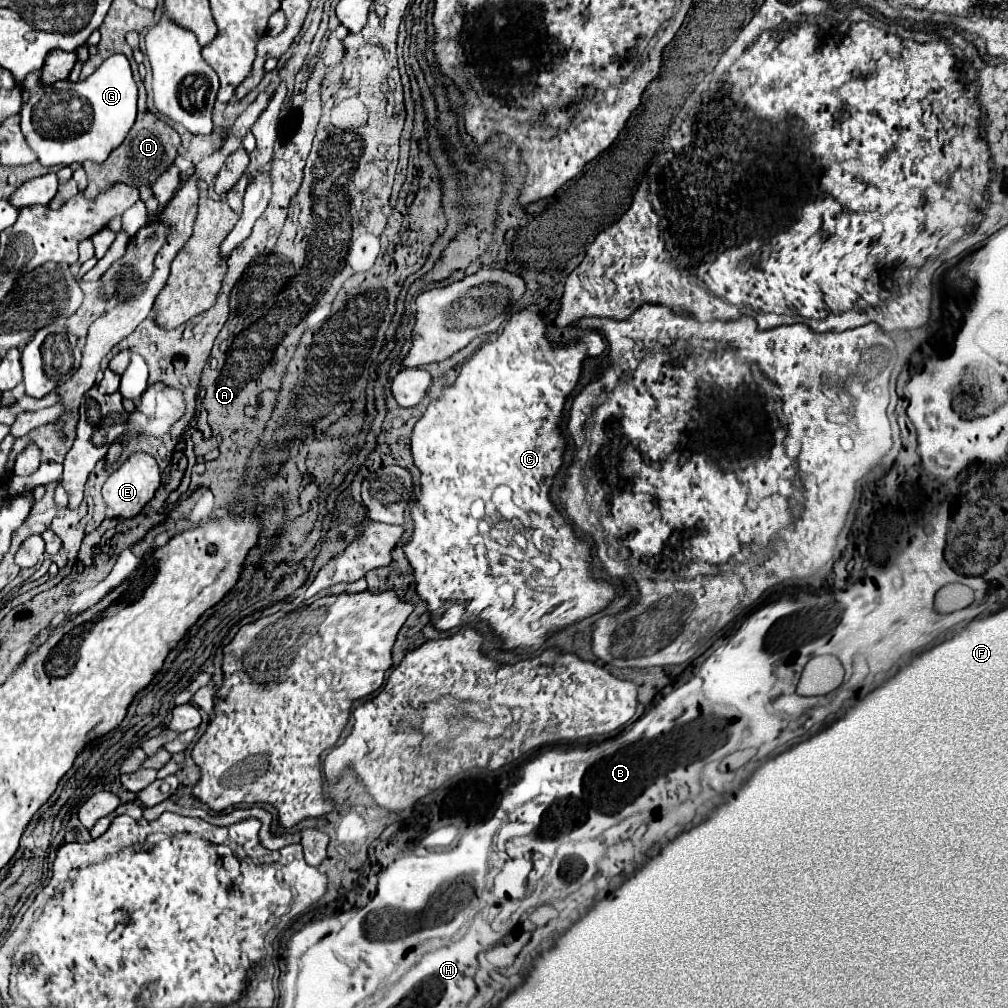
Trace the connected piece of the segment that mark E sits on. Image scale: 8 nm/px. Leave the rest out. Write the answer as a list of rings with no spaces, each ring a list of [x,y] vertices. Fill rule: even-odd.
[[[136,452],[116,472],[112,472],[108,476],[108,480],[104,482],[104,488],[102,488],[102,496],[108,504],[108,508],[114,512],[114,516],[134,518],[154,498],[158,486],[160,486],[160,468],[158,468],[156,460],[150,454]]]

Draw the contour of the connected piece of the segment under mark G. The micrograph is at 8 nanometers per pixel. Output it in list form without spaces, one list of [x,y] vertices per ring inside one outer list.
[[[114,54],[86,80],[86,82],[56,82],[52,86],[54,90],[68,90],[74,96],[86,100],[92,108],[92,124],[82,136],[70,136],[70,138],[54,138],[52,134],[46,134],[40,124],[36,124],[34,108],[44,96],[44,88],[40,88],[38,94],[30,98],[20,110],[22,116],[22,132],[30,144],[30,148],[36,152],[42,166],[70,166],[74,162],[104,162],[114,148],[118,148],[126,134],[130,132],[134,120],[136,120],[136,102],[138,102],[138,88],[132,78],[132,70],[128,64],[128,58],[122,54]]]

